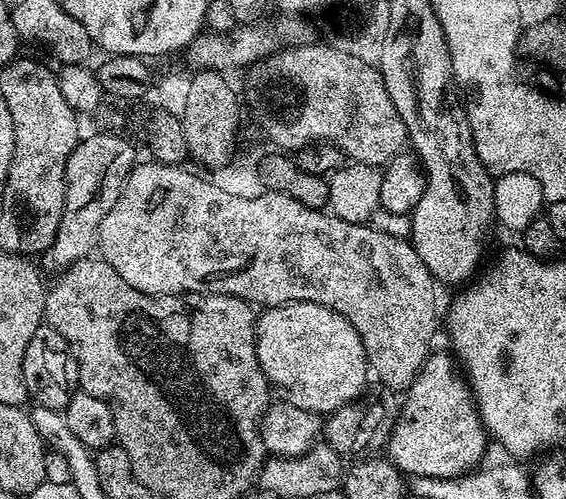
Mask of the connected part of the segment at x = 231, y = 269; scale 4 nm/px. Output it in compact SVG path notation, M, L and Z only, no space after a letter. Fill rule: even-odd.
M148 159L148 162L146 162L145 165L143 165L143 163L137 164L132 172L128 174L128 178L124 184L124 189L120 192L118 203L114 203L114 207L110 207L110 211L106 211L106 219L102 219L100 229L96 232L99 256L103 258L103 260L108 261L110 267L114 267L114 271L118 271L118 275L122 275L122 279L126 279L126 283L130 283L130 287L134 287L143 293L155 293L157 295L163 295L165 293L175 293L177 295L182 293L225 293L227 297L240 297L242 300L247 301L256 307L289 305L291 301L309 301L310 303L325 305L334 311L338 311L338 315L342 315L350 322L350 324L352 324L354 331L358 331L358 335L362 339L362 347L368 356L368 364L371 372L375 374L375 376L376 373L380 376L380 381L384 384L381 386L383 386L385 390L407 391L412 388L413 383L416 381L416 376L420 374L420 369L424 365L424 361L434 349L432 340L436 337L436 289L438 290L438 282L430 275L426 263L422 263L422 259L418 259L418 251L412 246L411 240L401 239L394 235L386 235L386 231L378 231L371 223L365 223L363 225L359 225L358 223L346 223L342 219L329 215L327 212L306 207L302 203L298 203L298 199L290 199L290 195L269 193L267 191L264 191L260 197L254 199L242 199L238 198L236 195L228 195L226 191L219 190L207 176L199 177L198 174L191 173L190 170L184 168L188 167L181 167L180 165L161 165L160 162L155 159Z

